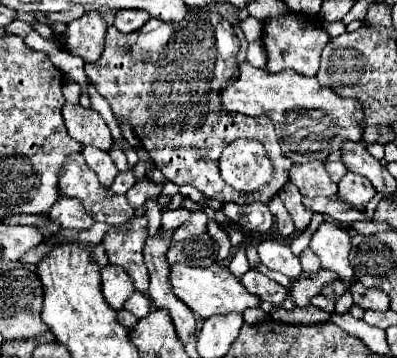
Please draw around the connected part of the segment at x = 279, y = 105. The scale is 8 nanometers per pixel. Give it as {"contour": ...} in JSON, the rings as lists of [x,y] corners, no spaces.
{"contour":[[[232,24],[236,37],[241,42],[239,51],[239,79],[231,81],[221,91],[221,101],[225,111],[243,113],[251,117],[265,115],[273,121],[279,143],[293,163],[307,163],[313,159],[325,161],[329,153],[341,151],[345,141],[359,143],[363,137],[363,107],[361,101],[341,97],[333,89],[321,85],[317,77],[305,77],[297,71],[269,73],[265,69],[251,67],[245,59],[247,41],[240,28]]]}

